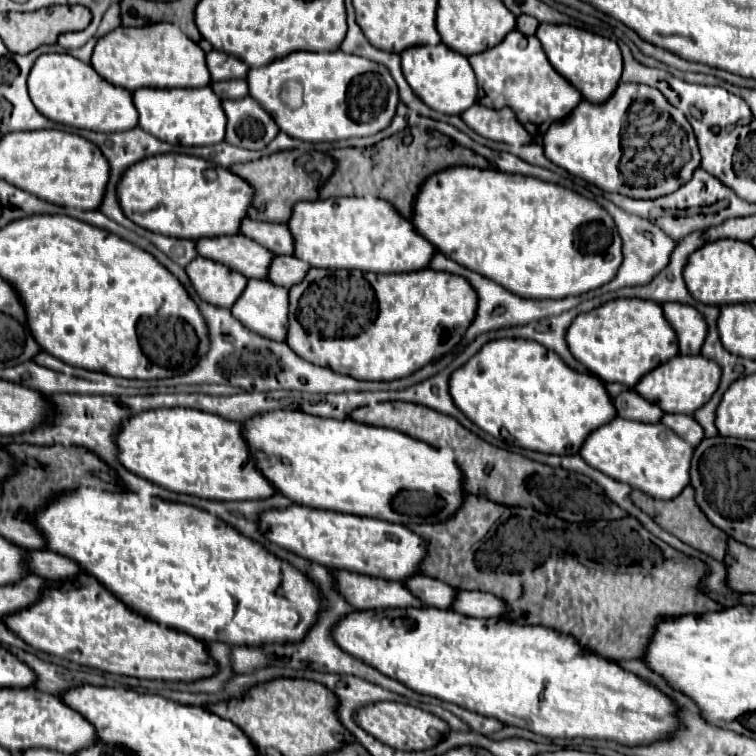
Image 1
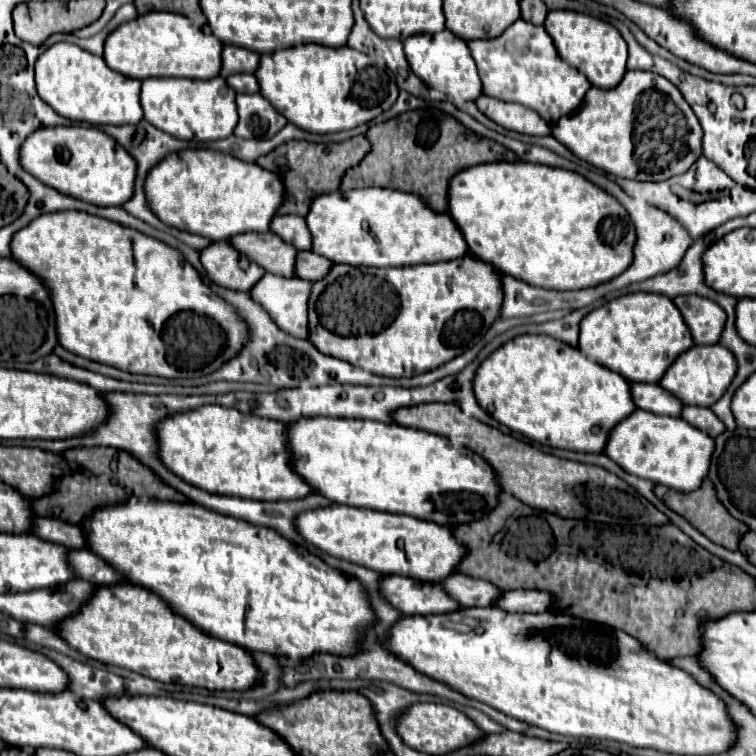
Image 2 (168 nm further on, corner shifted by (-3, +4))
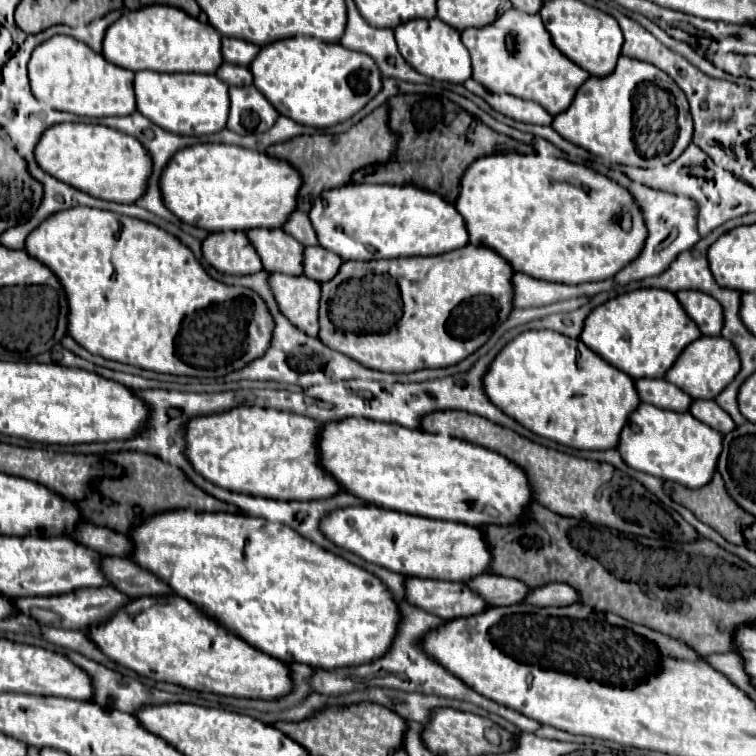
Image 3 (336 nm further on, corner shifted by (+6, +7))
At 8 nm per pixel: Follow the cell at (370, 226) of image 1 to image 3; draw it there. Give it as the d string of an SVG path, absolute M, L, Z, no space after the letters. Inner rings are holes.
M346 184L322 192L308 216L318 244L342 260L438 256L468 244L468 232L458 210L438 194L416 186Z

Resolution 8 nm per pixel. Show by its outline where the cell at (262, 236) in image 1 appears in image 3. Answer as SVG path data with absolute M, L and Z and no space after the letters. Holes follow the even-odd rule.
M294 210L282 228L286 234L292 234L302 246L316 246L318 244L316 234L312 230L312 224L308 220L308 214L304 214L300 210Z

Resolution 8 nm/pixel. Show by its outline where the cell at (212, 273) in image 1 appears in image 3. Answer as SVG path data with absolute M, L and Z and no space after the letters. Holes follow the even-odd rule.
M246 232L208 234L202 242L202 254L222 274L244 276L262 270L262 262L250 246Z

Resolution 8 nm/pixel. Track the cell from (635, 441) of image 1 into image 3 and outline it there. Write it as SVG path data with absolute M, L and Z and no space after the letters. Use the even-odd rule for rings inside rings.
M640 404L622 428L616 450L634 470L680 482L688 488L700 488L710 482L716 470L716 460L722 452L722 434L696 420L690 412L672 412Z

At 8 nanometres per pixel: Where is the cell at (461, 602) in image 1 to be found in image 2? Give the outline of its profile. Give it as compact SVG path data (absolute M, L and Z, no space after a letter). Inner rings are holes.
M505 591L497 605L509 613L541 613L553 607L553 595L547 591Z

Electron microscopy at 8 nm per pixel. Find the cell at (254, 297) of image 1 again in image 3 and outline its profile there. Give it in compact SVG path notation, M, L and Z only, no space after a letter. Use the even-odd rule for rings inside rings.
M270 274L268 286L280 306L280 312L308 336L318 334L320 282L306 276Z

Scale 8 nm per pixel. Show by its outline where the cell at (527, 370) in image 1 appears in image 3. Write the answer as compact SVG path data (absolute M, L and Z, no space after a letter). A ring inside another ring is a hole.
M528 330L510 340L488 366L484 374L484 392L496 408L530 432L576 450L614 448L618 444L622 426L632 410L640 404L634 380L628 374L610 366L576 338L568 338L552 330Z

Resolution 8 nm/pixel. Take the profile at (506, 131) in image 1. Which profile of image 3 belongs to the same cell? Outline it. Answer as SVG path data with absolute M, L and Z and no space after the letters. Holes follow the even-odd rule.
M472 78L464 84L466 90L470 90L472 94L484 98L496 112L516 120L516 122L524 122L524 124L540 124L540 126L550 126L552 124L552 116L536 102L528 102L510 94L498 96L498 94L490 94L484 86L480 86L478 82L474 82Z

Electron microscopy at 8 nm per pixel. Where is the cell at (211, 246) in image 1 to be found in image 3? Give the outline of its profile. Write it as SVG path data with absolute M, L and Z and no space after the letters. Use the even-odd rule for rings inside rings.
M252 228L246 232L250 244L262 260L264 270L284 272L290 276L302 274L302 250L304 246L288 236L280 228Z

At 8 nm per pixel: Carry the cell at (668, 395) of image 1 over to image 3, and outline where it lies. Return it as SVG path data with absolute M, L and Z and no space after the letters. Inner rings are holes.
M700 336L684 348L672 368L666 372L666 380L686 392L690 398L716 398L740 370L740 358L732 342L722 336Z

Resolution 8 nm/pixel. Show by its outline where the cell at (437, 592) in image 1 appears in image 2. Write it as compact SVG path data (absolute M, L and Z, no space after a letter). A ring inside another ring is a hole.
M455 573L443 581L445 591L461 603L461 607L493 607L501 597L501 589L483 579L473 579L463 573Z

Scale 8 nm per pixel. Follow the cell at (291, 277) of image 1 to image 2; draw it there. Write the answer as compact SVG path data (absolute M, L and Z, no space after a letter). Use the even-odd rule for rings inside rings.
M299 251L295 273L297 277L307 281L319 281L329 273L331 267L333 267L333 261L329 261L327 257L321 257L313 251Z

